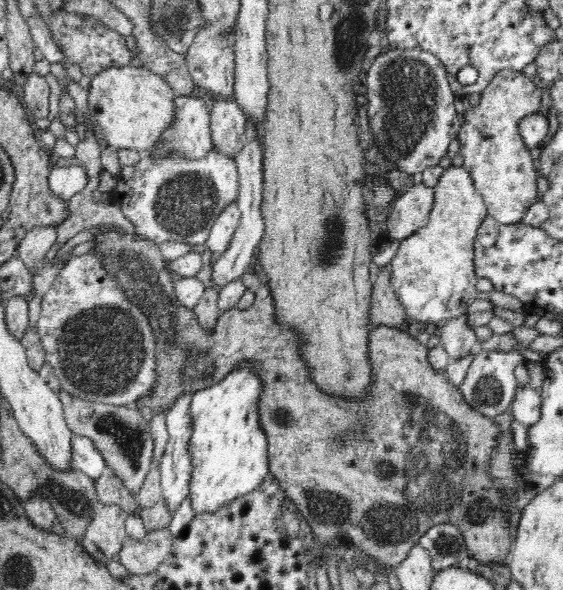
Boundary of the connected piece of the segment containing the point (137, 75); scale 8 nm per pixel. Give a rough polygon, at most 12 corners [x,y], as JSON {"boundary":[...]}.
{"boundary":[[144,66],[91,78],[108,145],[145,155],[171,125],[170,85]]}

